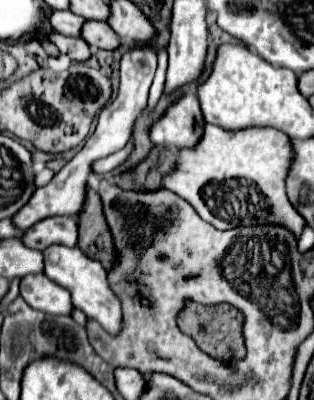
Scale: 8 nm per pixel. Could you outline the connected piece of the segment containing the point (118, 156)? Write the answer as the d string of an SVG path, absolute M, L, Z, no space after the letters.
M130 138L130 140L128 140L128 144L126 144L120 152L114 152L112 156L108 156L108 158L104 158L104 160L96 162L96 164L94 164L96 174L106 174L106 172L110 172L110 170L118 168L120 164L124 164L124 162L126 162L126 158L132 154L132 150L134 150L134 138Z

